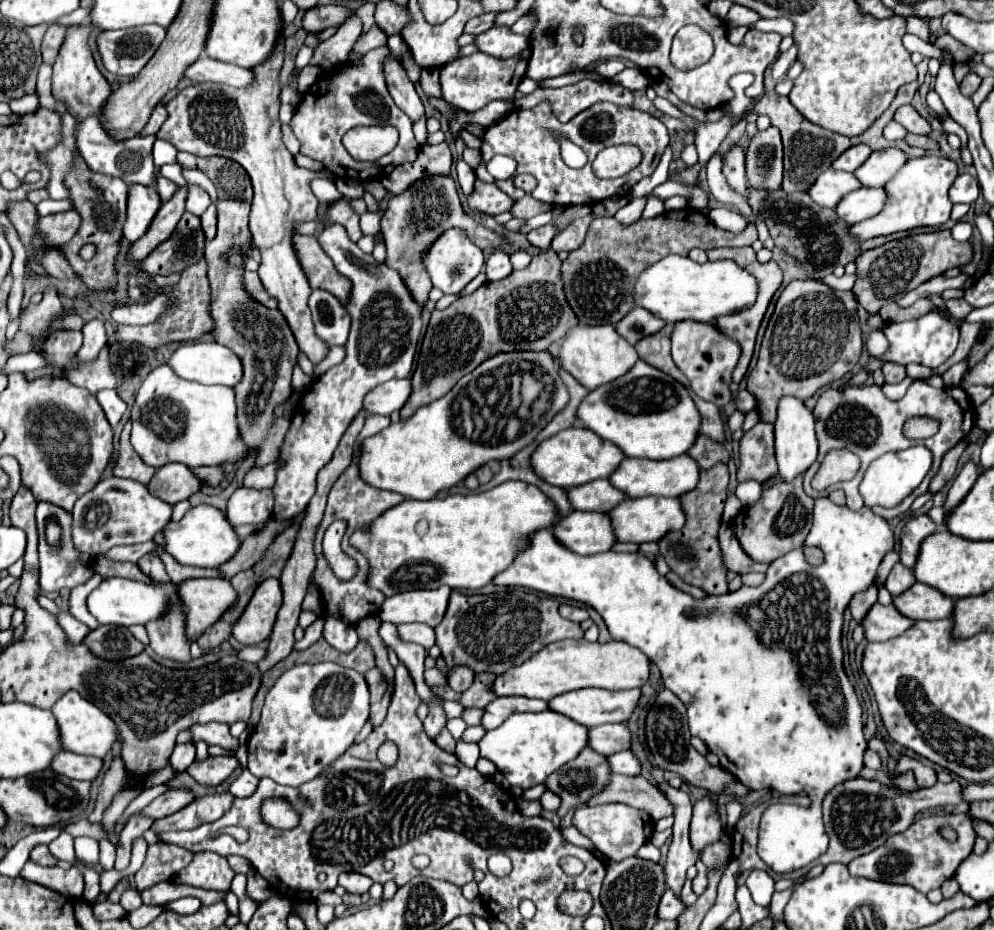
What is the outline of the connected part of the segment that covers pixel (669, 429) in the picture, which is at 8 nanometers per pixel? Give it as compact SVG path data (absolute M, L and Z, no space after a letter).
M639 360L627 376L589 392L577 418L603 440L623 448L627 456L667 460L687 454L699 436L701 416L689 390L655 366Z

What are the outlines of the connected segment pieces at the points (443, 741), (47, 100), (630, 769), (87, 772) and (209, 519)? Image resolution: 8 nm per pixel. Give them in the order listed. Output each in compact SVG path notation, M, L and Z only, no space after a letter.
M447 728L439 734L439 738L435 738L435 742L437 742L445 752L455 752L455 738L449 734Z
M45 62L39 68L37 90L39 90L39 102L41 102L41 106L53 110L53 98L51 98L51 66L47 66Z
M625 750L625 752L619 752L615 756L609 758L609 766L615 774L623 774L623 776L641 776L641 762L639 758L631 752L631 750Z
M59 752L51 762L51 770L71 776L75 780L95 780L103 768L103 760L95 756L83 756L73 752Z
M201 504L191 508L179 522L167 524L165 532L165 548L179 560L179 564L187 566L201 566L201 568L219 568L237 554L241 540L233 526L229 524L227 516L209 504Z

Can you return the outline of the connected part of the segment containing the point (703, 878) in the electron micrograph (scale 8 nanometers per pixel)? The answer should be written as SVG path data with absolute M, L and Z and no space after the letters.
M699 860L697 864L697 870L699 870L699 874L695 876L695 880L693 880L693 890L697 892L697 894L701 894L703 890L705 890L705 886L707 886L707 868L705 868L705 864Z

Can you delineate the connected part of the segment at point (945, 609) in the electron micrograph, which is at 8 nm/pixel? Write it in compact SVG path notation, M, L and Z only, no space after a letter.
M915 582L907 592L903 592L903 596L895 596L893 604L903 616L909 616L913 620L951 618L955 608L953 598L923 582Z

